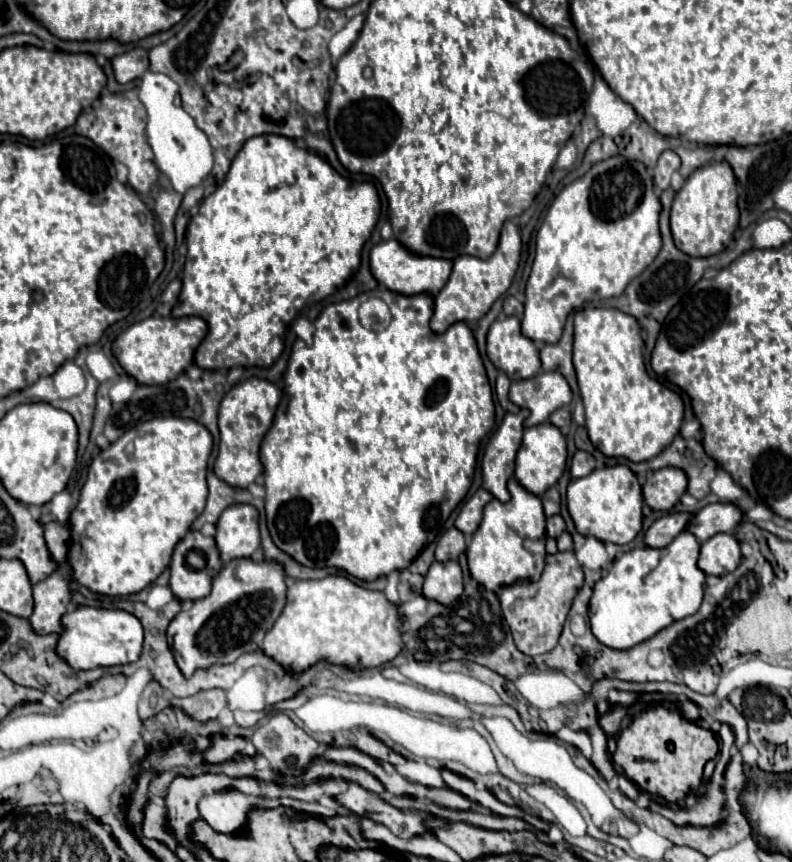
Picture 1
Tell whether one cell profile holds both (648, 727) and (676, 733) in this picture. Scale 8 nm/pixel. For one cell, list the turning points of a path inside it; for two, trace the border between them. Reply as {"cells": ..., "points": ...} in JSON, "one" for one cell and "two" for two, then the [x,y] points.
{"cells":"one","points":[[662,727]]}

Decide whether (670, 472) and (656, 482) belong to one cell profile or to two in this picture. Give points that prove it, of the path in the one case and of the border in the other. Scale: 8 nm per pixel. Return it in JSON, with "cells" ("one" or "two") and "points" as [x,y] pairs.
{"cells":"one","points":[[660,475]]}

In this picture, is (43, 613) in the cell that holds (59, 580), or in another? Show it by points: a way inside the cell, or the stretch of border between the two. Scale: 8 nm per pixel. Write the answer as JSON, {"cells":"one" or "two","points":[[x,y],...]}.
{"cells":"one","points":[[47,594]]}

